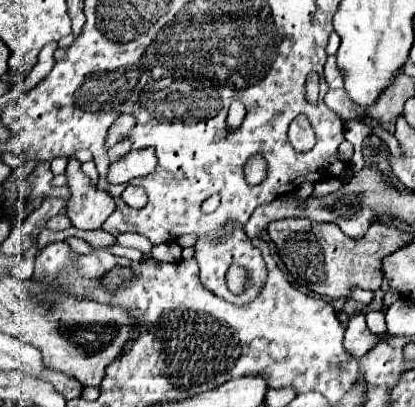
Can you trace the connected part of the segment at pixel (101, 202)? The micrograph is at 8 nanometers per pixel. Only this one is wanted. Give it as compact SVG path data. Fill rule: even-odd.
M80 165L66 167L68 187L72 197L66 205L66 215L76 229L100 229L102 223L114 211L114 199L104 191L98 191L88 183L88 177L80 171Z

